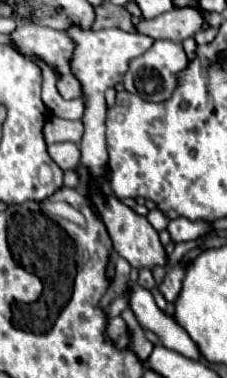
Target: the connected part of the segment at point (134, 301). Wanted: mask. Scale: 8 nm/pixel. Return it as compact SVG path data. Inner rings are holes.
M130 282L128 288L132 290L130 294L130 308L138 320L138 324L144 328L144 330L152 330L158 334L160 342L168 348L168 350L174 350L174 352L180 352L182 356L186 358L192 358L192 360L200 360L200 350L198 346L192 342L192 338L188 338L188 334L174 322L172 316L164 314L150 290Z

